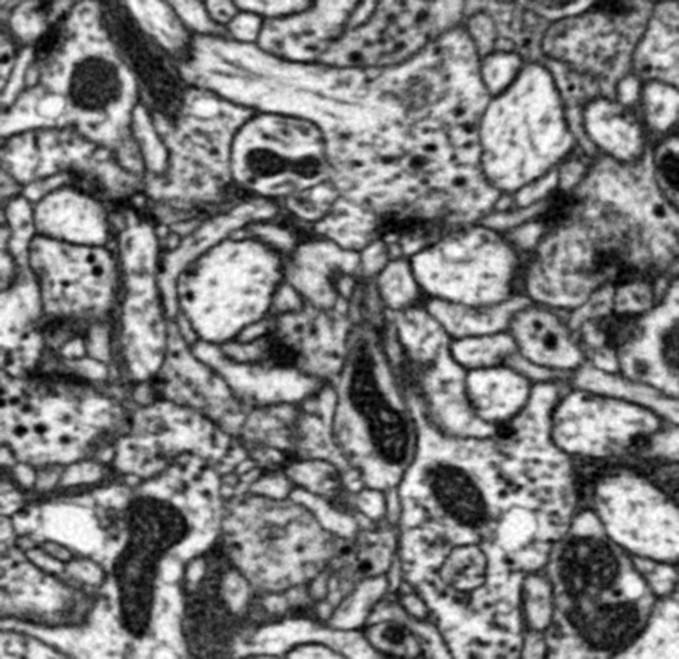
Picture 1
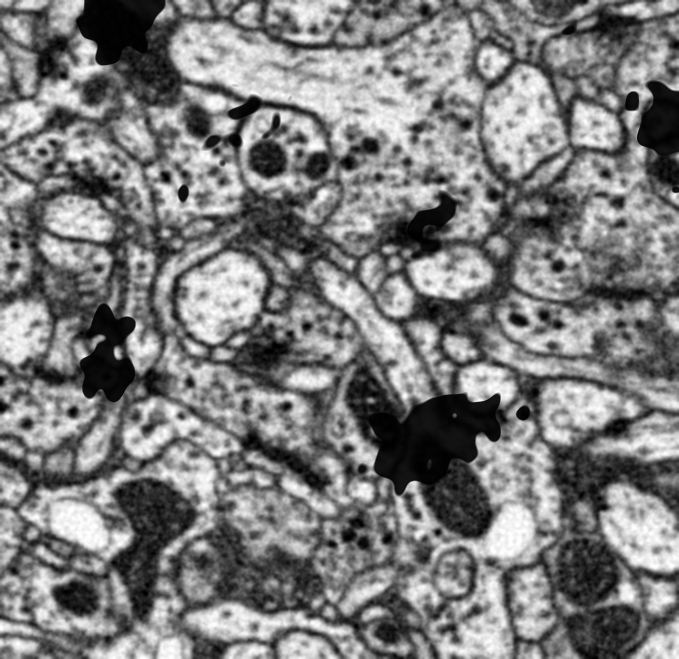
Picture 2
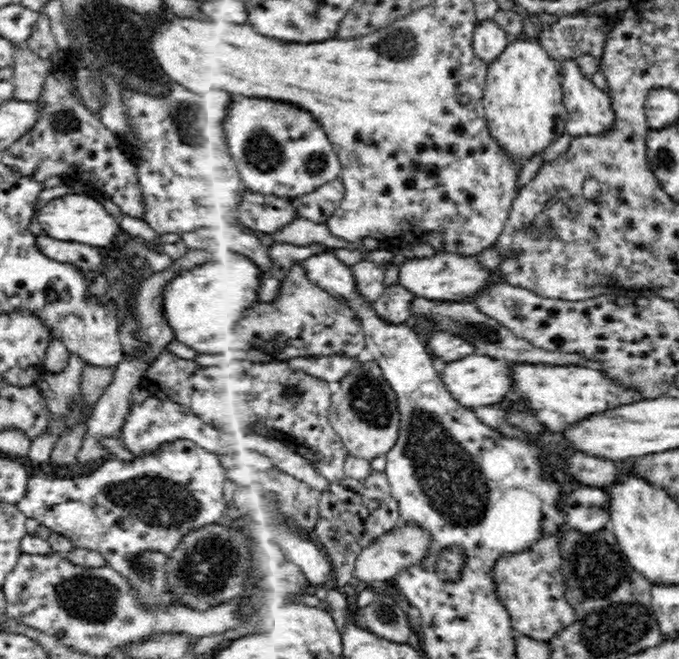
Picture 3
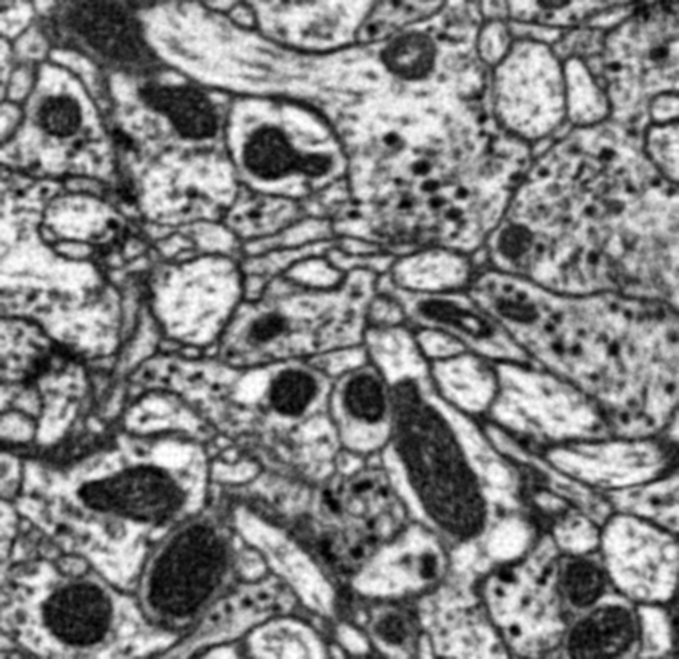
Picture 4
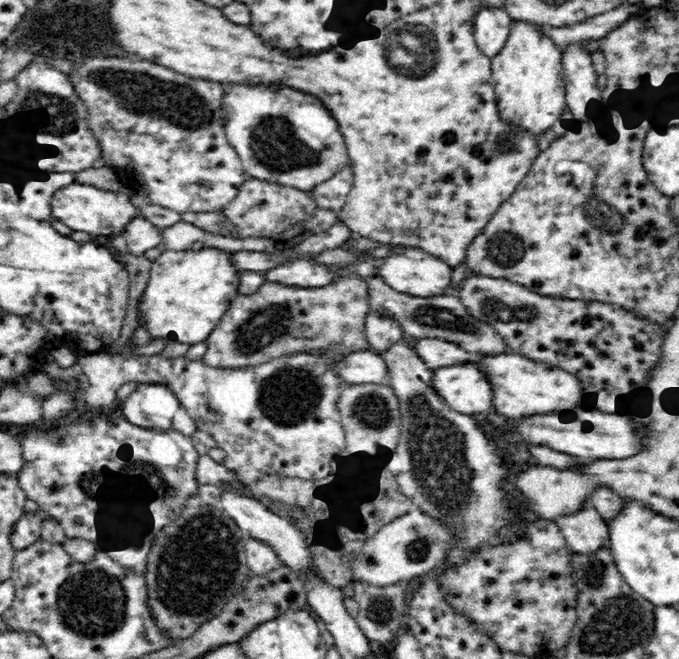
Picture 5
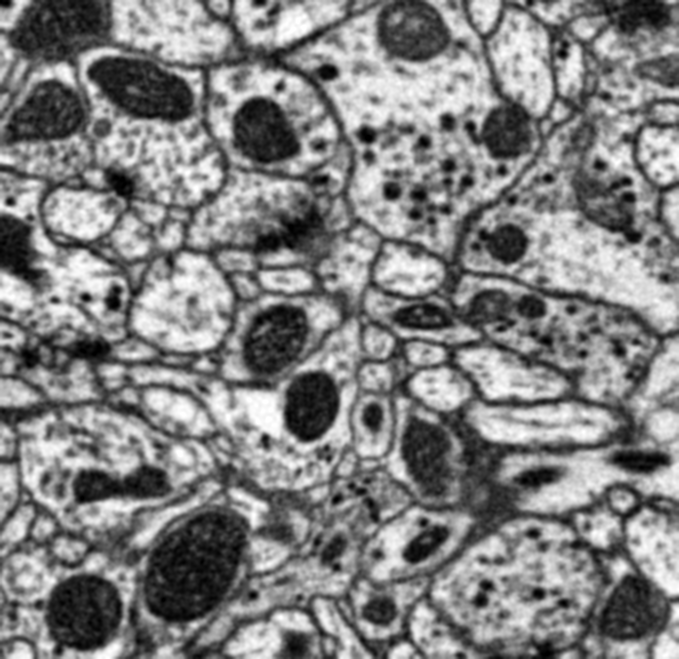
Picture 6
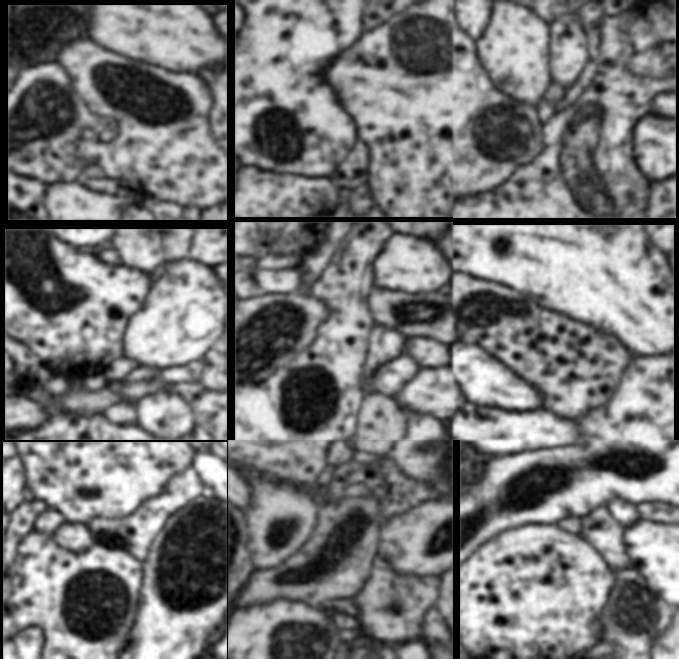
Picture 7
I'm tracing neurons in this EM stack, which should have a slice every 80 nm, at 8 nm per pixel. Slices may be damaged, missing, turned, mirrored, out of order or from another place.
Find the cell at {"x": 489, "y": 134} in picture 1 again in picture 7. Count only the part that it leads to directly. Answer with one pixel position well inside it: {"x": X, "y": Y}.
{"x": 515, "y": 50}

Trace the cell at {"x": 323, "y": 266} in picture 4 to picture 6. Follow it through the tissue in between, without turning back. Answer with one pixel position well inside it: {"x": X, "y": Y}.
{"x": 302, "y": 281}

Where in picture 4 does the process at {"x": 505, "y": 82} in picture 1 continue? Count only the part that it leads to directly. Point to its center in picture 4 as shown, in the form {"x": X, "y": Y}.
{"x": 494, "y": 40}

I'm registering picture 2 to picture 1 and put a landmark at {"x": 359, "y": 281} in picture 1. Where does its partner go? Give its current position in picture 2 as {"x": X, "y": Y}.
{"x": 361, "y": 290}

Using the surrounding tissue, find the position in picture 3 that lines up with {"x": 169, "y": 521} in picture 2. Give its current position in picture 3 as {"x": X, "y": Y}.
{"x": 176, "y": 520}

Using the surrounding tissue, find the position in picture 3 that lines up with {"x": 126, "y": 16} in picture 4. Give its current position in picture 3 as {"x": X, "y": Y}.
{"x": 124, "y": 21}

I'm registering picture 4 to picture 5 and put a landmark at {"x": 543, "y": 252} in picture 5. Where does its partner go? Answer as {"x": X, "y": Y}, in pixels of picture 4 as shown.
{"x": 553, "y": 240}

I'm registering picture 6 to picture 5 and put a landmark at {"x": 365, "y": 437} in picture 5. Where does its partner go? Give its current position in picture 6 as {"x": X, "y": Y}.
{"x": 366, "y": 444}

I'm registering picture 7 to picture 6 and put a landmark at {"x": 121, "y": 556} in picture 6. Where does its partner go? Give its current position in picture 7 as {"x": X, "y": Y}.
{"x": 128, "y": 551}

